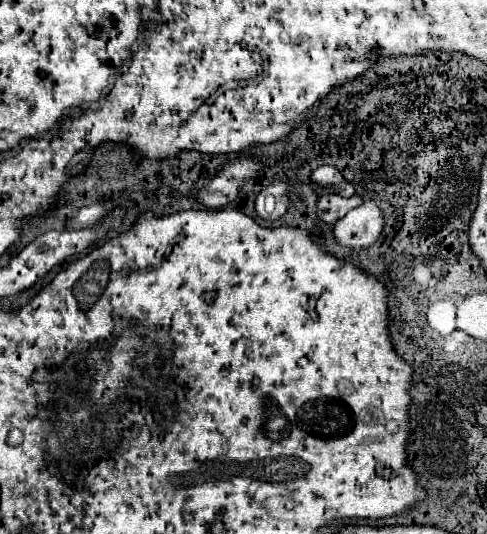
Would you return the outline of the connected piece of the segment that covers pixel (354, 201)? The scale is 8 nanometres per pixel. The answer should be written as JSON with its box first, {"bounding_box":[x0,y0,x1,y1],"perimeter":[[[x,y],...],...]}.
{"bounding_box":[316,194,362,224],"perimeter":[[[320,194],[318,196],[318,204],[316,204],[316,216],[326,222],[326,224],[334,224],[336,220],[340,220],[350,208],[360,206],[362,198],[360,196],[352,196],[352,198],[342,198],[338,194]]]}

